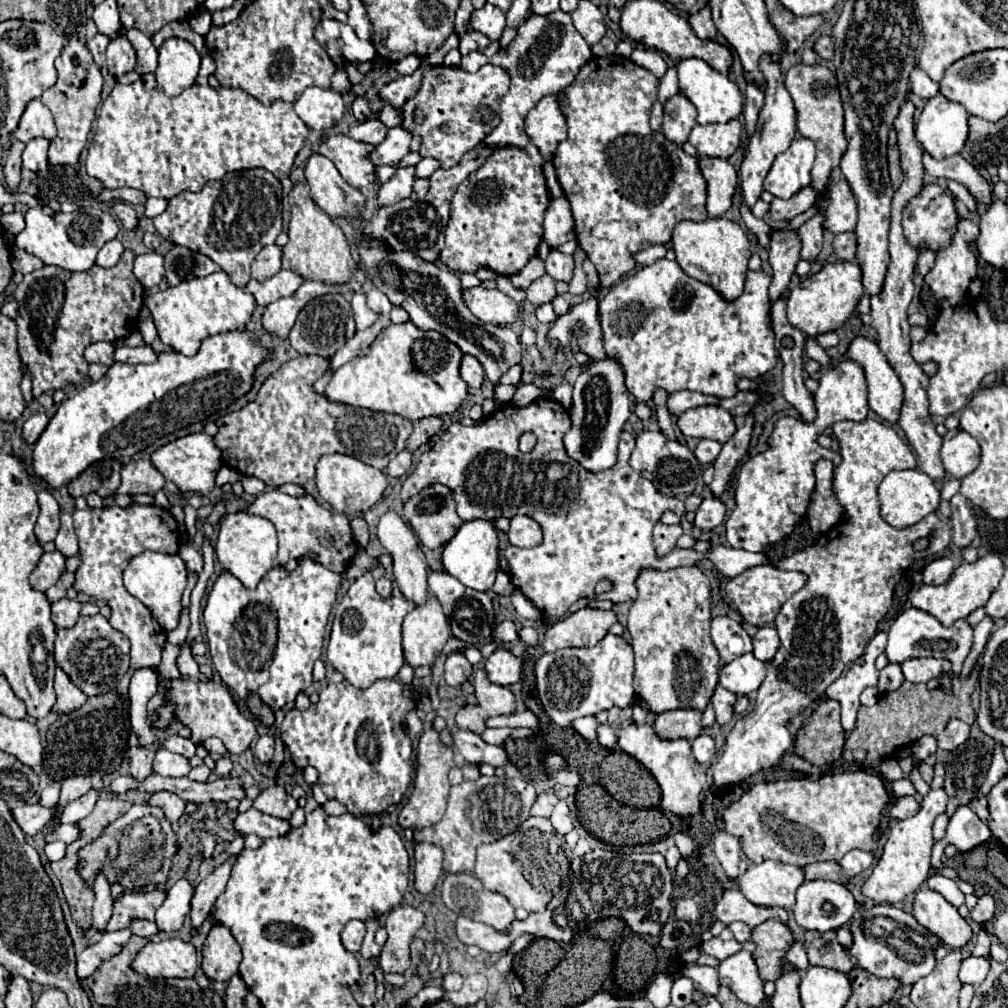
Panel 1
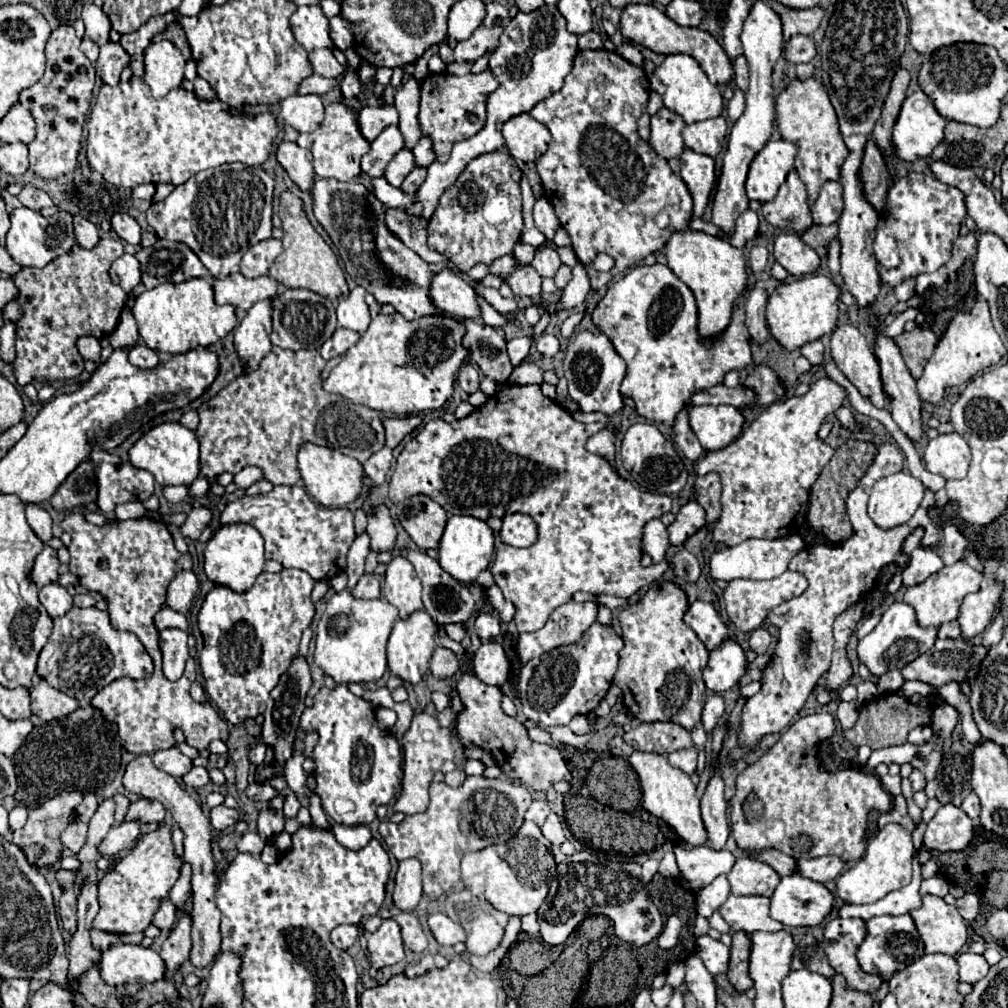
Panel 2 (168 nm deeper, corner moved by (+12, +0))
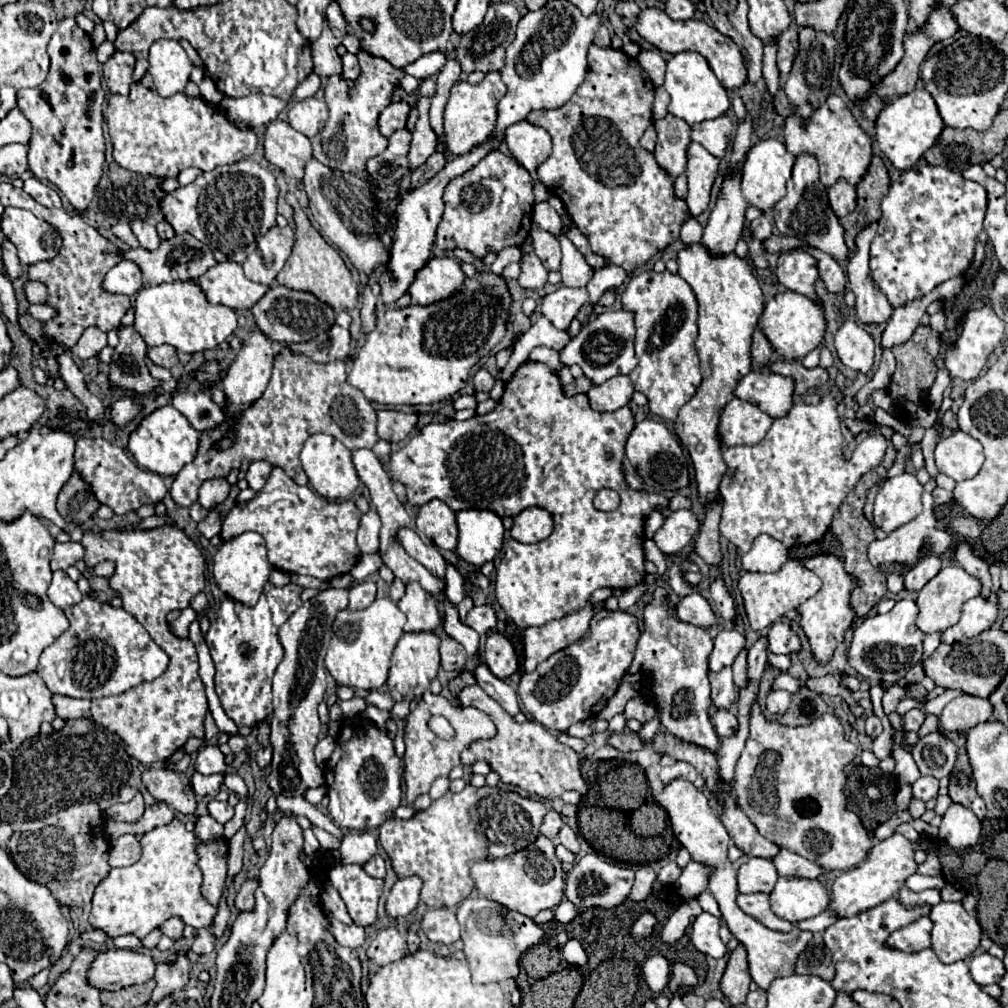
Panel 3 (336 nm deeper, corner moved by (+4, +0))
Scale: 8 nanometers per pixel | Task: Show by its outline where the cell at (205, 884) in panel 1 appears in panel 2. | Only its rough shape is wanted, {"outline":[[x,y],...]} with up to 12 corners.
{"outline":[[178,915],[160,949],[168,973],[188,959],[192,915]]}

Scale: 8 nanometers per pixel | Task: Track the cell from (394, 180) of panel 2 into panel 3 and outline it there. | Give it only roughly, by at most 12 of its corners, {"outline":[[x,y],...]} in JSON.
{"outline":[[420,97],[408,155],[410,169],[436,151],[438,135],[428,121],[430,99]]}

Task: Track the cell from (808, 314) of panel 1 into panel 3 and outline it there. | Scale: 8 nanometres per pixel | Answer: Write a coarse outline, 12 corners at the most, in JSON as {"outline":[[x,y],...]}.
{"outline":[[784,291],[758,327],[778,355],[802,359],[822,343],[820,303]]}

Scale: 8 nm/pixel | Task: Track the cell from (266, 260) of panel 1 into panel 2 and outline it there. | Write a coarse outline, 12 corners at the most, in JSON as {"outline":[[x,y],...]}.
{"outline":[[266,239],[248,249],[240,263],[246,279],[266,275],[282,253],[278,239]]}

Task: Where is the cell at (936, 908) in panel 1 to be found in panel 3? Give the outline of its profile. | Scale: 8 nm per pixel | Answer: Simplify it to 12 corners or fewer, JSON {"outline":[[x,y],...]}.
{"outline":[[938,903],[932,949],[942,963],[966,959],[982,929],[962,903]]}

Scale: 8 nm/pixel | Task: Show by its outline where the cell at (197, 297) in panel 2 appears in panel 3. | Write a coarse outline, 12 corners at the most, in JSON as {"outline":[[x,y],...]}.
{"outline":[[194,281],[140,289],[134,329],[148,347],[214,349],[236,313]]}

